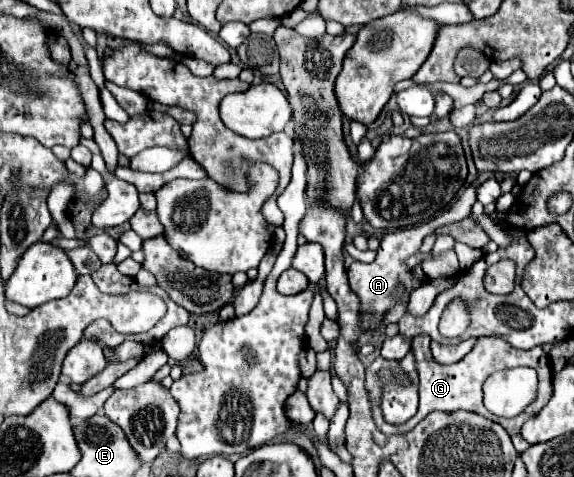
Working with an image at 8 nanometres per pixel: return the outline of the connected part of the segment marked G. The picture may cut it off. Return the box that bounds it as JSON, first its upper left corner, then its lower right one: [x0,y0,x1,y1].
[365,336,553,436]

